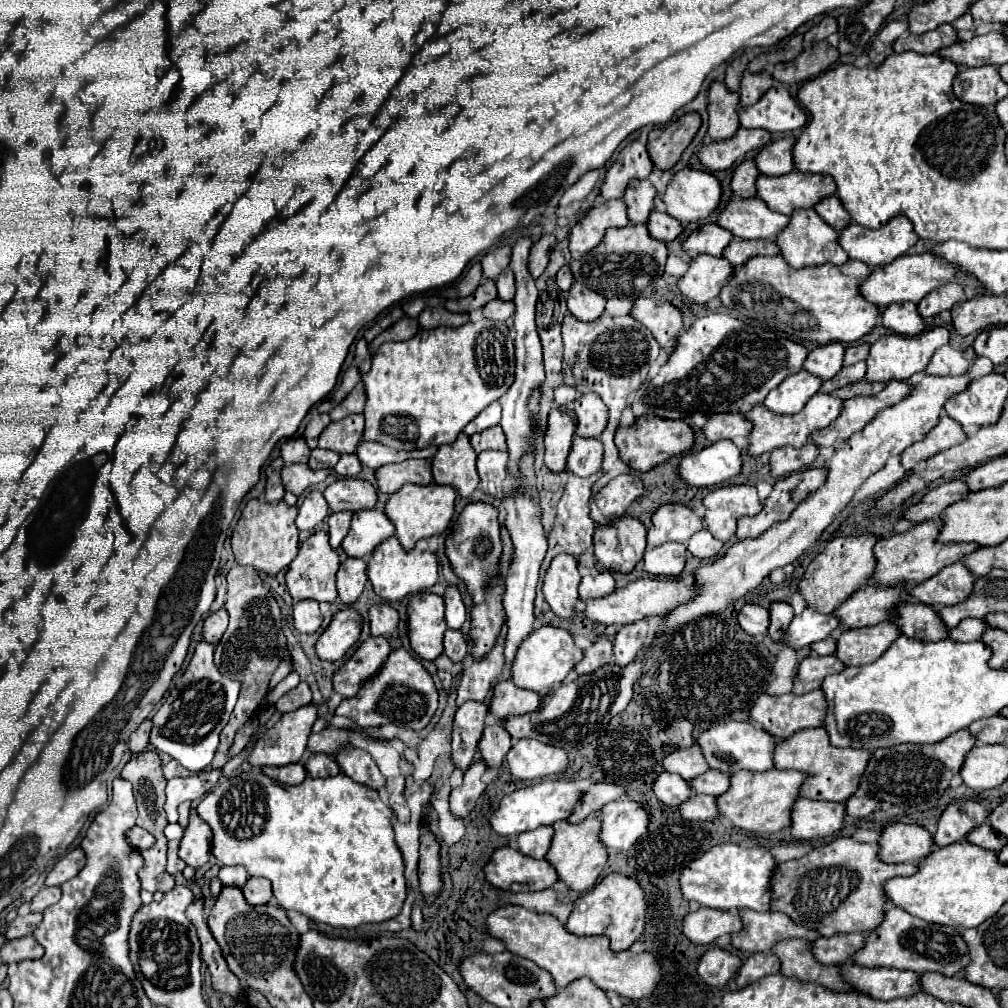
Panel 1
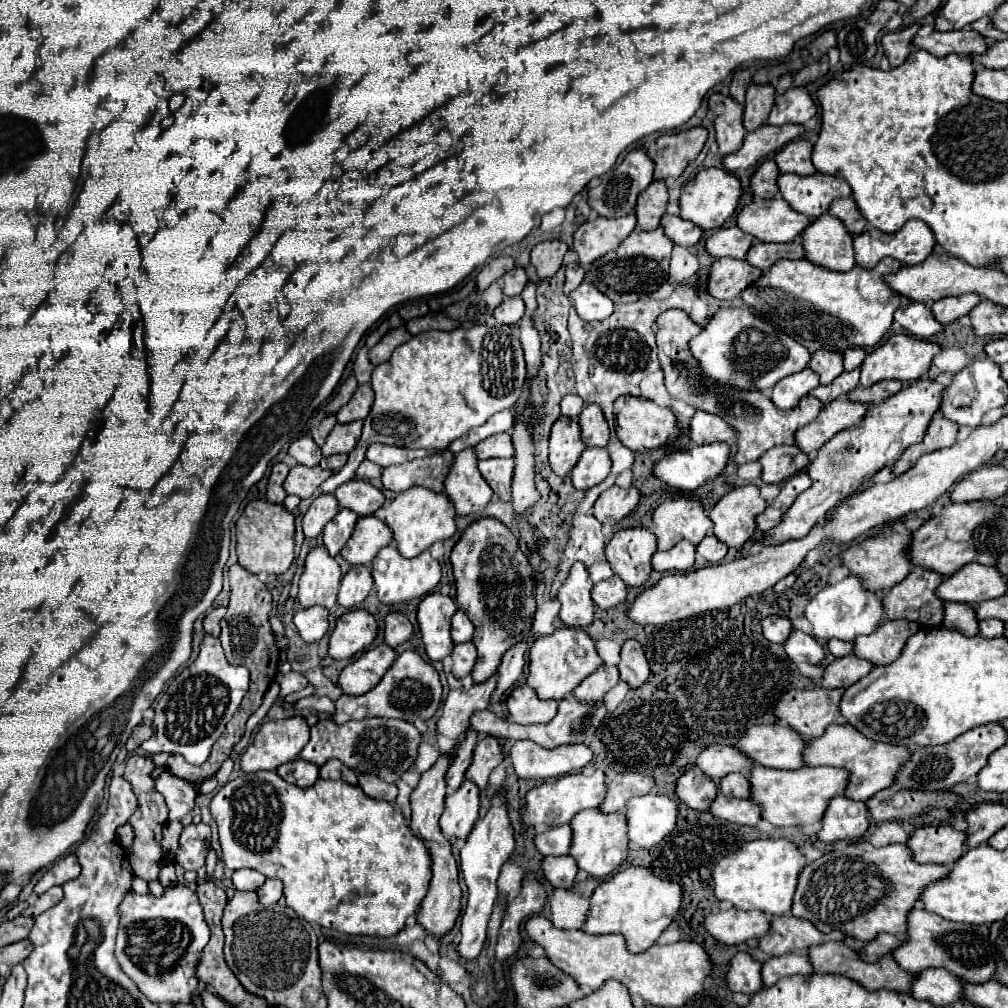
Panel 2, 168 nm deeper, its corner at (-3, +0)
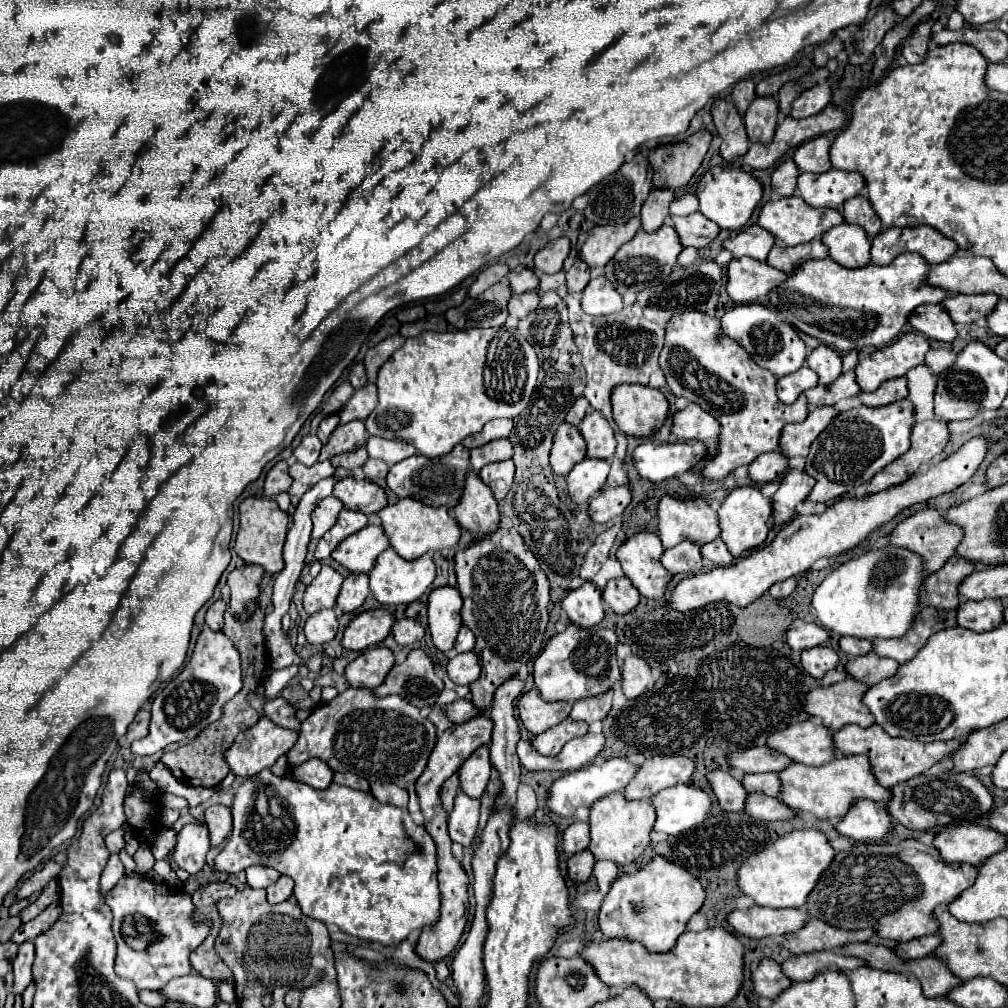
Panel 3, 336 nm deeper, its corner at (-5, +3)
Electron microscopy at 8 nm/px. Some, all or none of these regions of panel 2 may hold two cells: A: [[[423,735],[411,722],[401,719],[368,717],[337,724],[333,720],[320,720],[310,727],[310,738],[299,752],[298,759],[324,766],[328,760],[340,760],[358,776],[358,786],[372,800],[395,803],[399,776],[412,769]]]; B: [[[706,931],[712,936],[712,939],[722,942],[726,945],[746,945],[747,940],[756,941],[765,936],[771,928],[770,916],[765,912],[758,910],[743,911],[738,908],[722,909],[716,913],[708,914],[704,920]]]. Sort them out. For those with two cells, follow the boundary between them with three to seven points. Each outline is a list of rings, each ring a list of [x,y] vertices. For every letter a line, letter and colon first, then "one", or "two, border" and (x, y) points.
A: two, border (358, 777), (361, 774), (371, 774), (377, 775), (385, 781), (395, 783)
B: one

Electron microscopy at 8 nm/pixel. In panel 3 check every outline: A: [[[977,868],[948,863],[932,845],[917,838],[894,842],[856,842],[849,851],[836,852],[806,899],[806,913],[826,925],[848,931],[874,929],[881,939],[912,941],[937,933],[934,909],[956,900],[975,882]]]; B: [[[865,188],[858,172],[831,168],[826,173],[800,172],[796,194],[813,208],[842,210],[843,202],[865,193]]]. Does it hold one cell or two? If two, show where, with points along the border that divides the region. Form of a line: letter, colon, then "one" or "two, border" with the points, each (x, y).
A: one
B: one

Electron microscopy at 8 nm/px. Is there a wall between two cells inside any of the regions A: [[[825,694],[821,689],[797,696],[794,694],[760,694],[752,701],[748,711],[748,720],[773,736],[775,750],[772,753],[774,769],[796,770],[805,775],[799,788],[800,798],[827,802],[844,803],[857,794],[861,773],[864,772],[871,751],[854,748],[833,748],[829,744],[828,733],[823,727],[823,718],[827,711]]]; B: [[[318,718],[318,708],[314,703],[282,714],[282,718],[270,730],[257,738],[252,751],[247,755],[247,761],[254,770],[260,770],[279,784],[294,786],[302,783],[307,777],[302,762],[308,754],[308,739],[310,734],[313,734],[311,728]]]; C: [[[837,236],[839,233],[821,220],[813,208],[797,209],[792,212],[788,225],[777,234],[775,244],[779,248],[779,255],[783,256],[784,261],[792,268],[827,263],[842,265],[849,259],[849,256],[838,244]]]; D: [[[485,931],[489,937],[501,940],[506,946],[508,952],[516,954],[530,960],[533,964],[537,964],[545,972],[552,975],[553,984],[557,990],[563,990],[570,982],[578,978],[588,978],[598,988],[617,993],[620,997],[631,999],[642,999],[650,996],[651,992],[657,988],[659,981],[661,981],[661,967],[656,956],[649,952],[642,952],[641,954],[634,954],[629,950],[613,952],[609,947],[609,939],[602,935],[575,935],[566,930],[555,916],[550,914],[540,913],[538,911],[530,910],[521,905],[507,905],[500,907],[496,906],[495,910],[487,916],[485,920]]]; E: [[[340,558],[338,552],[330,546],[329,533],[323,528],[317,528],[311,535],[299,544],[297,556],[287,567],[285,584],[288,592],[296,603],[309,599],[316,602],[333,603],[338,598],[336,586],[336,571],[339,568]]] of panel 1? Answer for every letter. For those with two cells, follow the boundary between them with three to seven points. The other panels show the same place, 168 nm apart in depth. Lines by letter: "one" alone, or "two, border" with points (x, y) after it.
A: two, border (822, 727), (798, 729), (776, 742)
B: two, border (301, 762), (295, 761), (284, 765), (264, 765), (260, 770)
C: one
D: one
E: one

